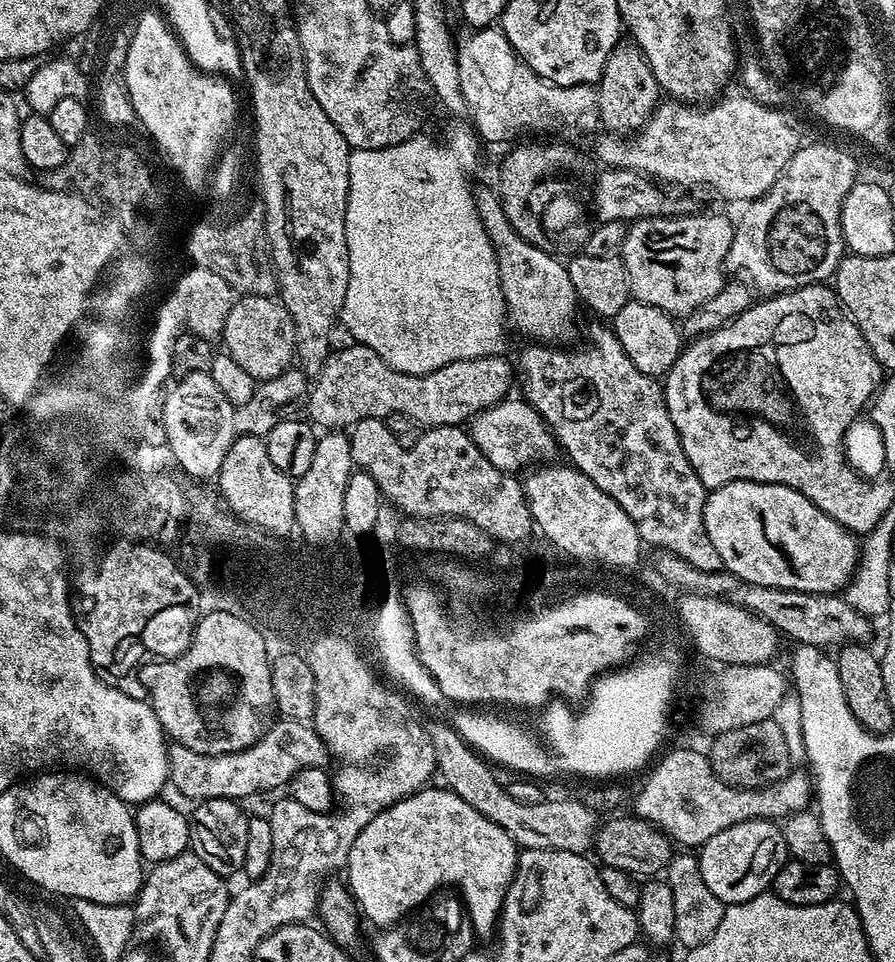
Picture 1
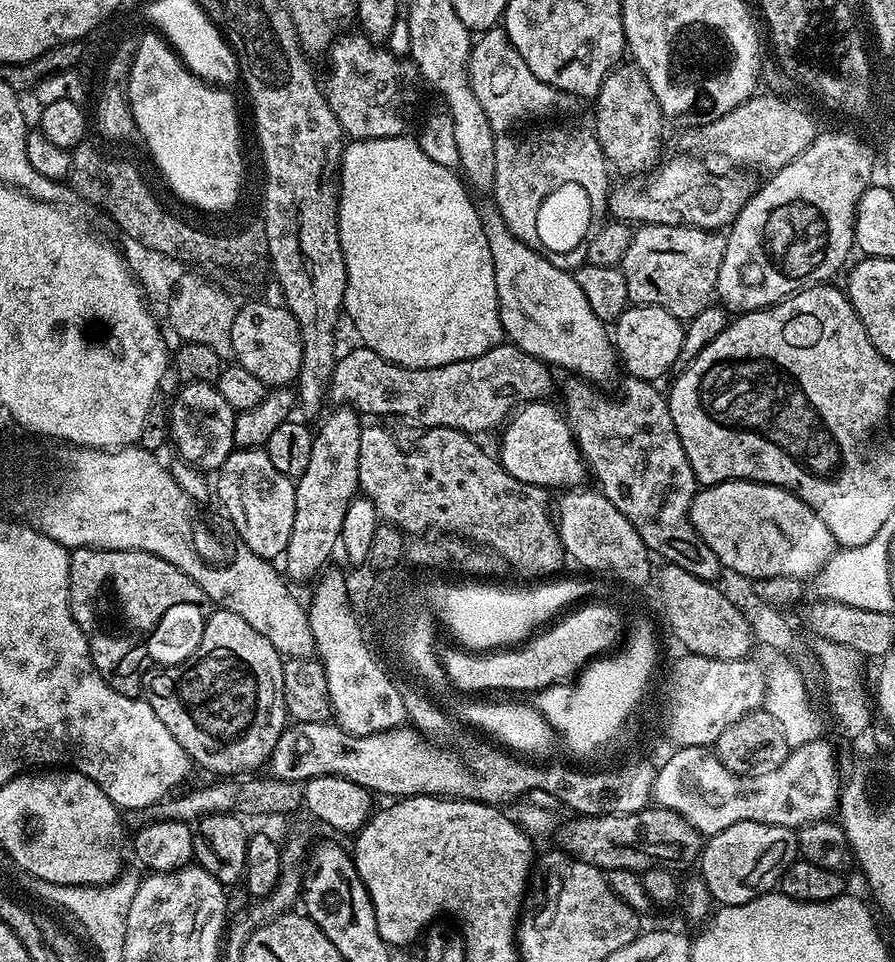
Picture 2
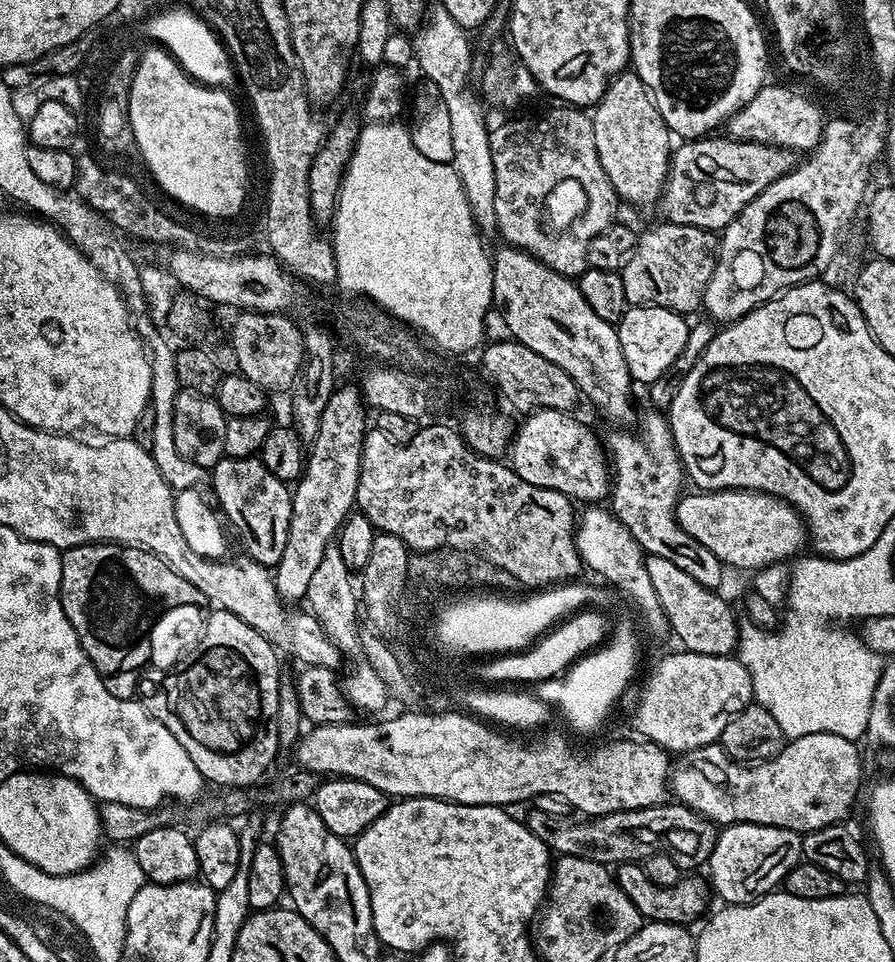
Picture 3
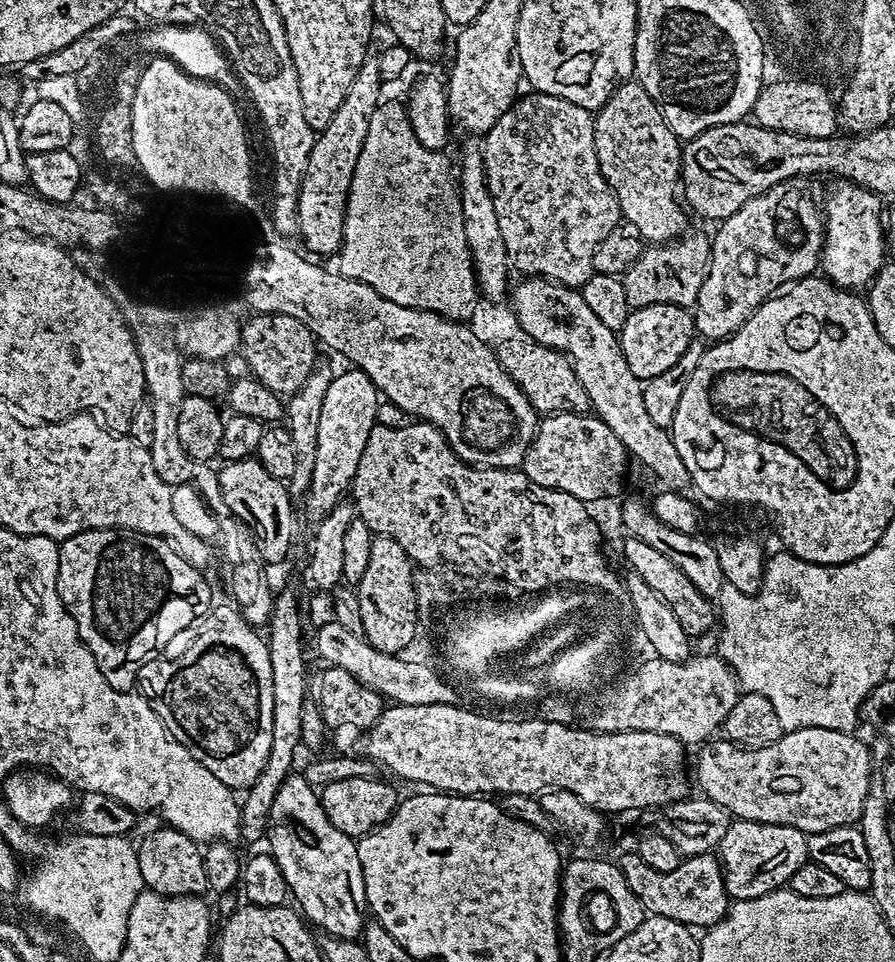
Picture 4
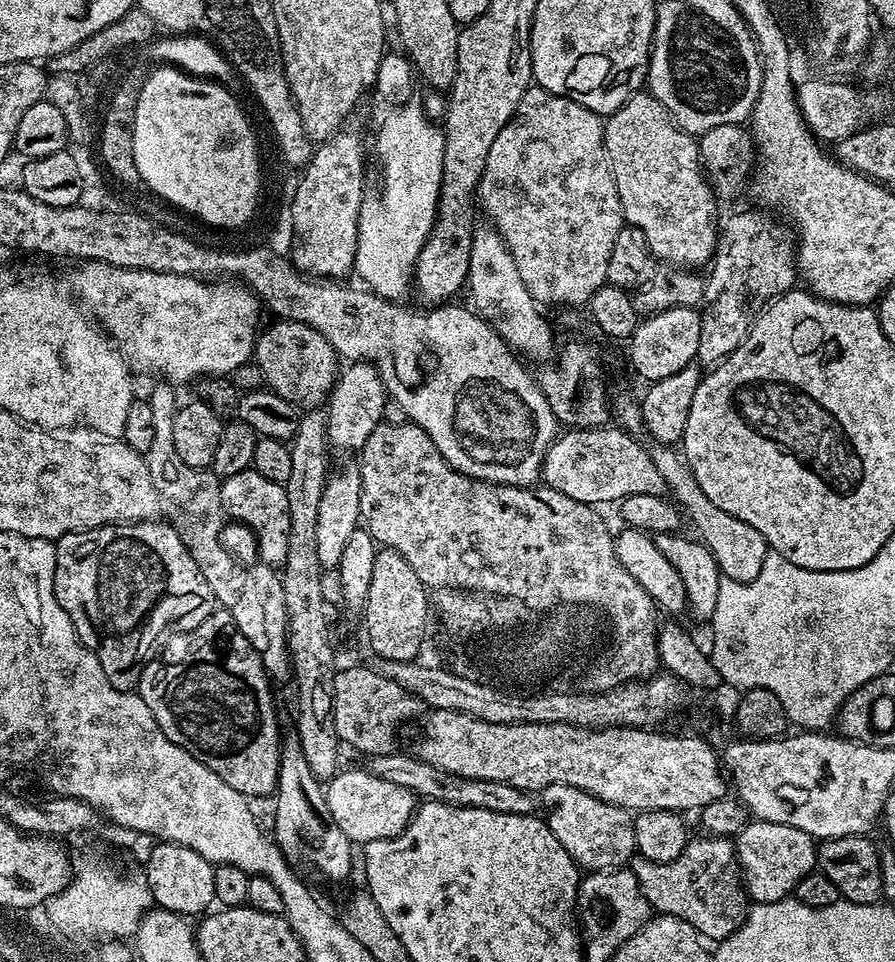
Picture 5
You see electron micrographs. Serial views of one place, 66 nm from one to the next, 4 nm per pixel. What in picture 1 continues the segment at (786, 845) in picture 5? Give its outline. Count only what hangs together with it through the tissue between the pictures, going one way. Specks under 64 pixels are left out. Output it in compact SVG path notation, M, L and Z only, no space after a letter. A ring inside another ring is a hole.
M747 820L730 826L699 849L698 859L706 886L724 905L741 904L771 889L778 870L790 859L783 827L770 820Z

